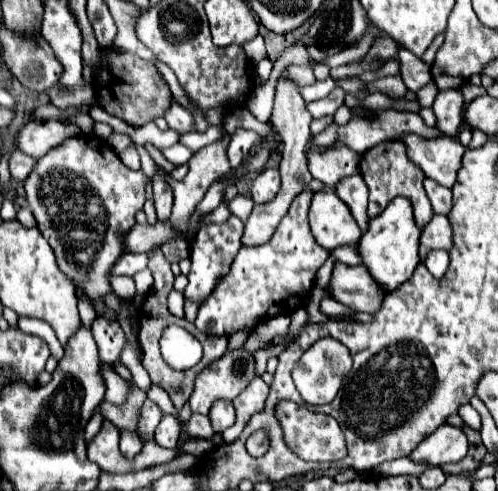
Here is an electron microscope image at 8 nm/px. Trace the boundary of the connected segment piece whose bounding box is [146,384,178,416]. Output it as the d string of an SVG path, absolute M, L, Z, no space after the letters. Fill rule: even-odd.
M150 384L150 388L148 388L146 396L148 396L148 400L152 400L156 406L160 406L160 410L162 410L162 412L168 412L168 414L172 414L172 416L178 416L176 408L174 408L174 406L172 406L172 402L170 402L168 392L166 392L166 390L162 390L160 386Z

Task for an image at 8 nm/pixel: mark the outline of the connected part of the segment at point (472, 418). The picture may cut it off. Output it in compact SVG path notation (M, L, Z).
M464 404L464 406L458 410L458 414L460 414L460 418L464 420L464 424L468 424L468 426L474 428L474 430L480 430L480 416L478 416L478 412L476 412L470 404Z

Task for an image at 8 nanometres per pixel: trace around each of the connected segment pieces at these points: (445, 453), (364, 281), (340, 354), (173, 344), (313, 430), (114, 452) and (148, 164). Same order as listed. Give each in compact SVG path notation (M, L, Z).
M444 424L444 428L438 428L428 438L424 438L408 454L408 458L414 460L416 464L440 466L448 462L460 462L466 456L466 452L468 452L468 440L462 428Z
M336 262L332 280L330 280L332 298L350 306L356 312L370 312L374 314L380 310L380 304L386 292L376 284L364 264L360 266L346 266Z
M322 338L302 354L296 368L292 370L292 380L306 404L312 404L312 406L328 404L338 394L342 380L350 372L350 368L352 368L352 356L348 348L336 338Z
M168 326L160 338L160 350L174 370L188 370L202 358L200 342L180 326Z
M281 400L276 404L274 414L276 414L278 422L280 422L282 432L284 432L284 442L302 460L334 462L334 460L342 460L346 456L344 434L342 434L340 426L336 424L336 420L332 416L328 416L328 414L316 414L316 412L312 412L308 408L302 408L302 406L298 406L298 404L287 400Z
M104 420L100 432L88 444L90 462L98 464L100 470L104 470L104 472L112 472L112 474L128 472L130 470L130 462L120 454L118 440L120 440L118 428L112 422Z
M136 146L136 149L141 158L141 170L151 179L158 167L143 146Z

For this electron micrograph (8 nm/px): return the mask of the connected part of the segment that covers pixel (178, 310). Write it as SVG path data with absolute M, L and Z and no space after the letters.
M172 290L170 296L168 296L168 310L170 310L176 318L184 318L184 308L182 308L182 304L184 304L182 292Z

